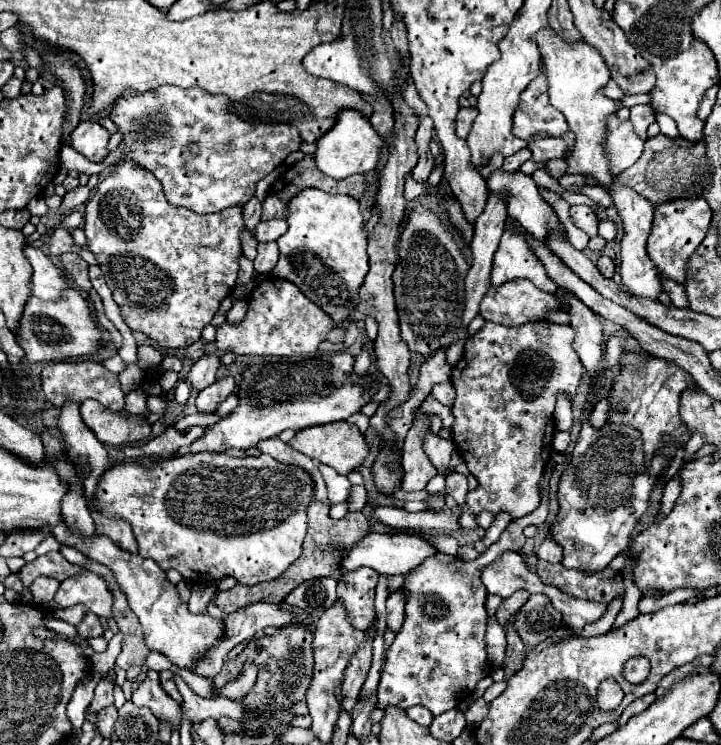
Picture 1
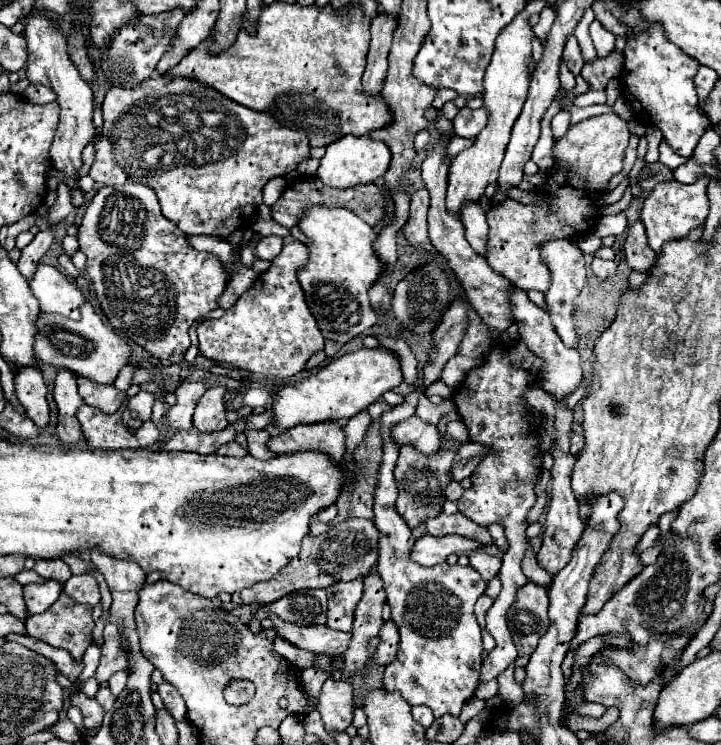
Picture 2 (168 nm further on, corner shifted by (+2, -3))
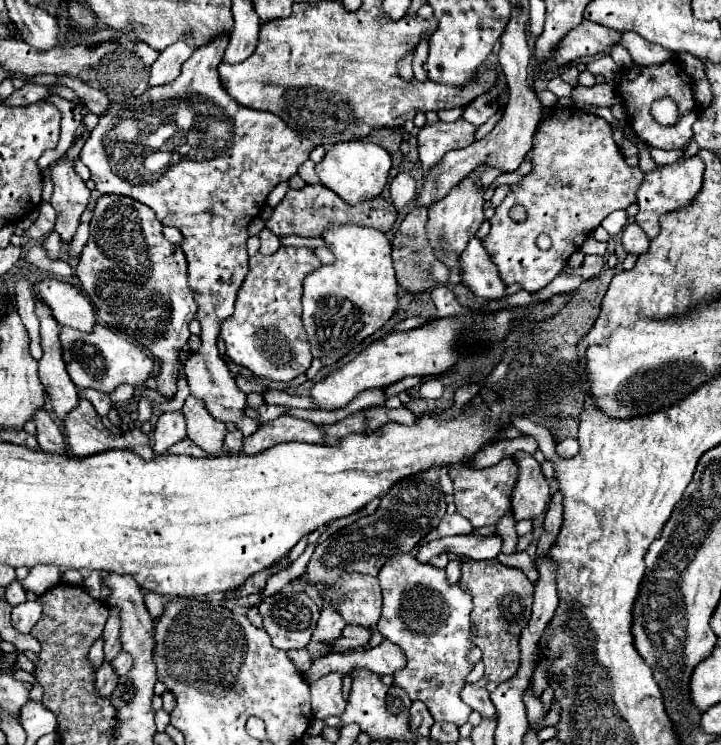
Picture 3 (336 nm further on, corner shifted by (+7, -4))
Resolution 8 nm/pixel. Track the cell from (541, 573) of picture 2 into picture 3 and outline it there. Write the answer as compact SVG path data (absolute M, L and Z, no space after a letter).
M513 515L503 517L495 527L497 527L499 537L503 539L503 553L505 555L515 553L517 551L517 539L519 539L519 535L515 531L515 519L513 519Z

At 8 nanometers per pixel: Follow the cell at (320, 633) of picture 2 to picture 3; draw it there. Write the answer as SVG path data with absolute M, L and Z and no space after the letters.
M347 625L343 629L343 635L339 639L335 639L335 643L331 643L329 647L335 653L341 653L341 651L349 651L349 649L363 647L363 645L369 643L369 639L371 639L371 631L369 629L357 629L357 627Z

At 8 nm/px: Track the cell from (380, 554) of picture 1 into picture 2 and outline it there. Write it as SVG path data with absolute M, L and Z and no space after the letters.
M450 534L450 536L442 536L442 538L436 538L436 536L422 536L420 540L416 540L412 552L410 552L410 558L422 566L436 566L440 562L446 562L446 558L450 554L466 554L466 552L474 552L478 550L482 544L476 542L476 540L470 540L470 538L462 538L462 536L456 536L456 534Z

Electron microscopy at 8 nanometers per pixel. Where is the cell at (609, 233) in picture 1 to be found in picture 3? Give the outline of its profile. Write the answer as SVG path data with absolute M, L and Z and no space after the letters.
M615 211L615 213L611 213L603 223L601 223L601 227L613 237L613 235L617 235L617 233L621 233L623 229L625 229L625 225L627 225L627 211Z

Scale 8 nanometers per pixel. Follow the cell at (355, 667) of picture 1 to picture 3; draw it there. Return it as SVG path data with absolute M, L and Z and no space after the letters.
M345 573L321 597L333 597L333 605L345 617L345 623L359 627L375 627L381 617L381 587L377 577L361 573Z

